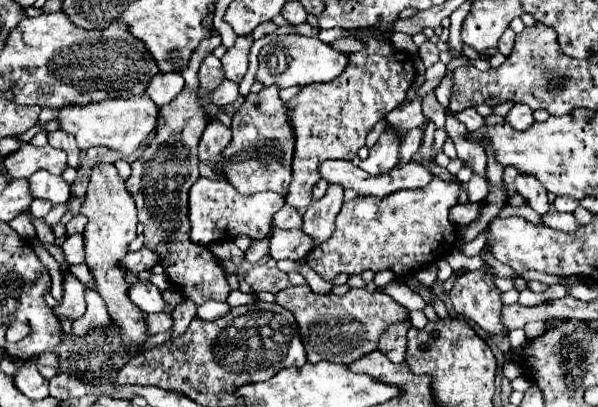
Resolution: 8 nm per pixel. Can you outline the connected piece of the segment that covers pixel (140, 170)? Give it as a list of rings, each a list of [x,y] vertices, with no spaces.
[[[216,33],[216,37],[202,41],[196,47],[188,67],[180,71],[180,75],[186,81],[186,87],[178,93],[178,97],[172,103],[162,107],[156,137],[148,143],[146,151],[132,163],[132,175],[126,181],[126,187],[138,207],[138,219],[144,225],[144,245],[160,255],[162,265],[166,267],[172,283],[196,305],[202,305],[209,300],[225,302],[232,291],[226,273],[220,267],[220,261],[206,247],[196,245],[188,237],[188,189],[200,177],[196,151],[206,127],[206,113],[198,99],[198,69],[204,57],[208,57],[218,45],[220,35]]]

